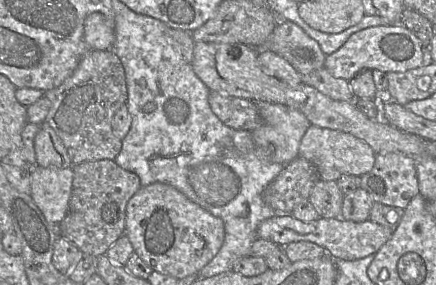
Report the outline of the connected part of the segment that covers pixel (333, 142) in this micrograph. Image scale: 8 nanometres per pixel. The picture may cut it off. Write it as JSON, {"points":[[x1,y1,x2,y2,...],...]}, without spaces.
{"points":[[314,125,307,129,300,142,299,157,316,166,320,180,335,182,343,175,362,176,369,173,376,161,376,153,365,141,349,133]]}

